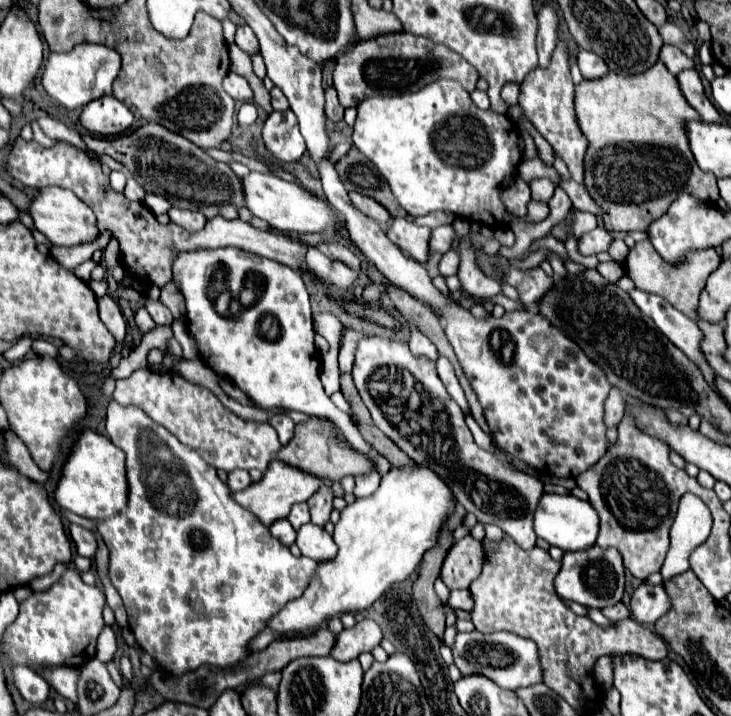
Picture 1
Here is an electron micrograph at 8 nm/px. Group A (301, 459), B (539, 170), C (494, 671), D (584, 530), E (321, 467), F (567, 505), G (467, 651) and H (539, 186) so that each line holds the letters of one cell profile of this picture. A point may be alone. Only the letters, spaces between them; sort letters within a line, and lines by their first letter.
A E
B
C G
D F
H

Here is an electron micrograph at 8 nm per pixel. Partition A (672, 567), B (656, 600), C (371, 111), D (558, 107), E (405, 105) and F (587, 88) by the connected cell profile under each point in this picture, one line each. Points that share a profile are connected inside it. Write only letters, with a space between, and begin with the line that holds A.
A
B
C E
D
F

